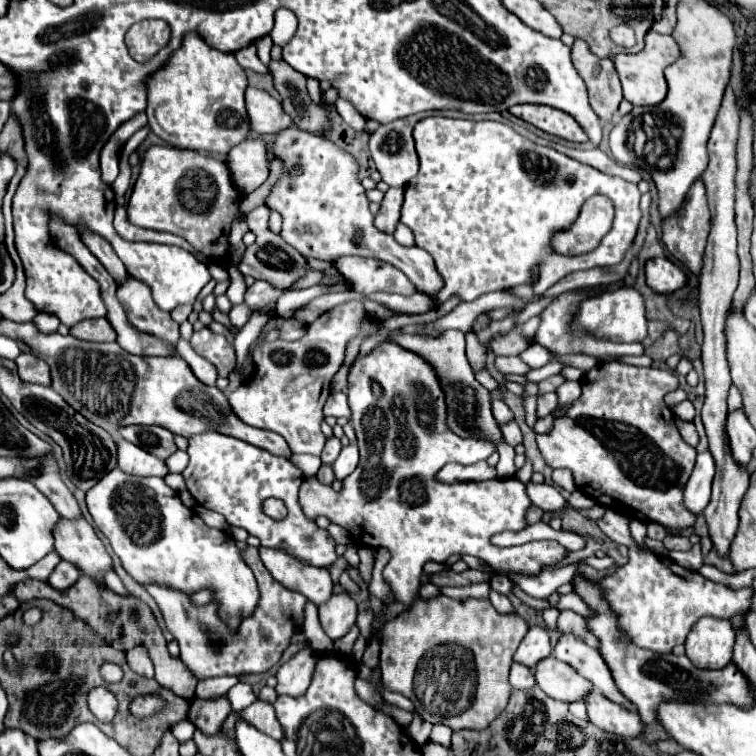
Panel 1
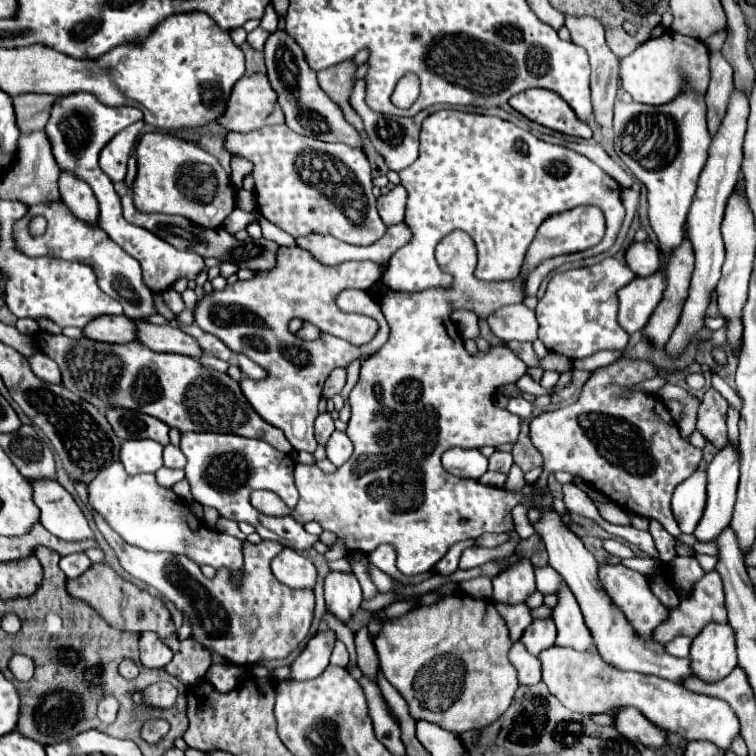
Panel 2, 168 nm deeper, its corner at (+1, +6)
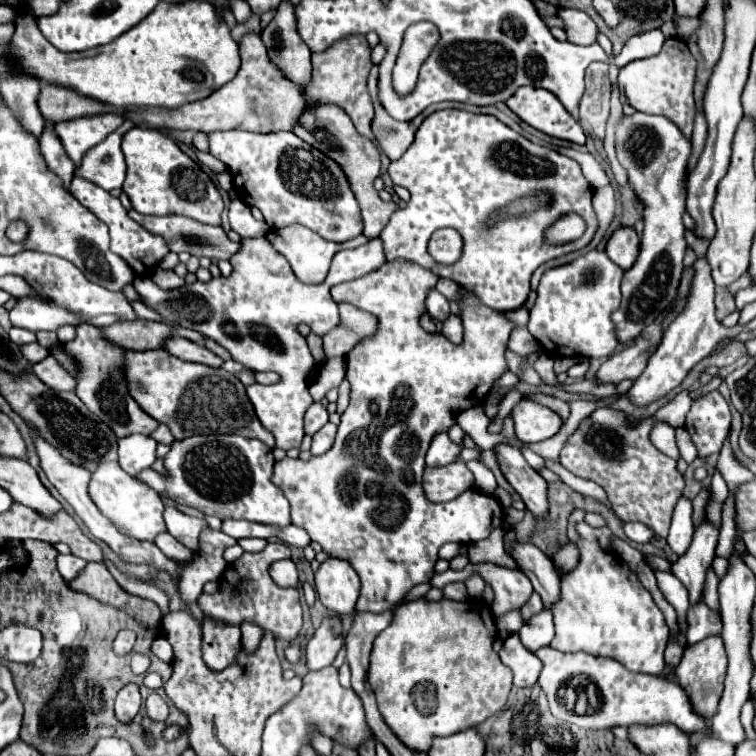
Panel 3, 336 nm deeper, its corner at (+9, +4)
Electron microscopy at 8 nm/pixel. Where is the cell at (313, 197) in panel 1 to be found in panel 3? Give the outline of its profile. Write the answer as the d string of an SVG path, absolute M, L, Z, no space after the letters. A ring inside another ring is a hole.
M214 131L210 137L210 153L220 159L228 171L232 173L234 191L240 201L244 201L250 207L258 207L264 215L264 221L272 229L280 229L292 223L306 225L308 229L316 231L326 241L348 241L362 233L362 219L358 211L358 203L352 195L350 183L336 161L322 155L318 149L306 145L300 137L288 131L278 133L248 133L248 131Z

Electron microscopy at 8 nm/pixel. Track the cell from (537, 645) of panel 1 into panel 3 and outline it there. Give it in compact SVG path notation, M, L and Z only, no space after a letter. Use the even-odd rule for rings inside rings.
M542 609L538 615L534 615L530 621L526 621L520 629L520 641L526 649L532 653L540 647L550 645L554 637L554 623L552 623L552 611Z

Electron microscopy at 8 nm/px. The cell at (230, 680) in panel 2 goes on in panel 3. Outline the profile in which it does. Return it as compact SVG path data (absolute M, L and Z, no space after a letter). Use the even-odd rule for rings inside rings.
M204 619L202 631L202 653L206 665L214 671L220 671L234 663L240 649L240 627L226 627L224 623L214 623L214 619Z

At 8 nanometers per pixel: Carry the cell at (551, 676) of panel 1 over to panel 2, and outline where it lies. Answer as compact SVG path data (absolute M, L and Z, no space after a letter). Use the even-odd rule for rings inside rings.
M550 647L538 655L542 663L542 681L550 693L570 711L592 715L610 713L616 707L636 707L644 717L668 733L680 733L686 741L710 741L720 749L728 749L740 735L738 717L730 717L730 705L722 699L698 695L686 687L634 671L618 671L604 663L600 655L578 653L568 647Z

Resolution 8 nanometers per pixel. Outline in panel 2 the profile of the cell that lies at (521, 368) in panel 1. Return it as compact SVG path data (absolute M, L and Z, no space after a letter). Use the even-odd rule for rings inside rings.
M514 341L514 343L508 343L508 347L510 347L528 367L542 367L542 359L534 353L532 343L518 343L518 341Z

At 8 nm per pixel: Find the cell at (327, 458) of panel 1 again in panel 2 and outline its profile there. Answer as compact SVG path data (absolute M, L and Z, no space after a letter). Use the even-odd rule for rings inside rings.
M322 413L316 417L316 441L320 445L326 445L326 441L330 439L330 435L334 433L334 421L330 417L330 413Z

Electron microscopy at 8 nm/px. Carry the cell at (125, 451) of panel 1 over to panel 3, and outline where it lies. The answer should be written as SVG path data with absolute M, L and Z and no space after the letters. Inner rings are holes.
M130 435L118 441L120 467L128 475L138 475L156 459L156 441L150 435Z

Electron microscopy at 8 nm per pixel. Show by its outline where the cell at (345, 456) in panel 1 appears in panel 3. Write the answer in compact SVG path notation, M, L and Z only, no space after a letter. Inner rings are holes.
M326 423L326 427L322 427L320 431L314 433L312 437L312 455L322 455L324 451L328 451L334 443L334 435L336 435L336 425Z

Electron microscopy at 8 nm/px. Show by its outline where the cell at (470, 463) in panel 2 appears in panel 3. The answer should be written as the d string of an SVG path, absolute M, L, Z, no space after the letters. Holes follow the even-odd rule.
M438 433L434 435L430 449L426 453L426 465L428 467L448 465L452 461L458 461L458 453L460 453L460 447L450 441L448 433Z

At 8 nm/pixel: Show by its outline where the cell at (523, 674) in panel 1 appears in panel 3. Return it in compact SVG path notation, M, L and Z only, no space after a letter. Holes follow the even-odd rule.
M512 633L504 641L500 649L500 659L506 667L512 669L516 687L532 687L538 681L538 675L542 671L542 661L520 643L518 633Z

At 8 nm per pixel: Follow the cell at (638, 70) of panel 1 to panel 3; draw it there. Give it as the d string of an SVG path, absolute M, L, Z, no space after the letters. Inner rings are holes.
M674 37L666 39L666 43L658 55L640 59L640 61L632 61L620 69L618 85L622 89L622 103L626 103L642 113L666 115L690 139L694 113L696 113L694 75L696 75L696 59L688 51L688 45L682 39L674 39Z

